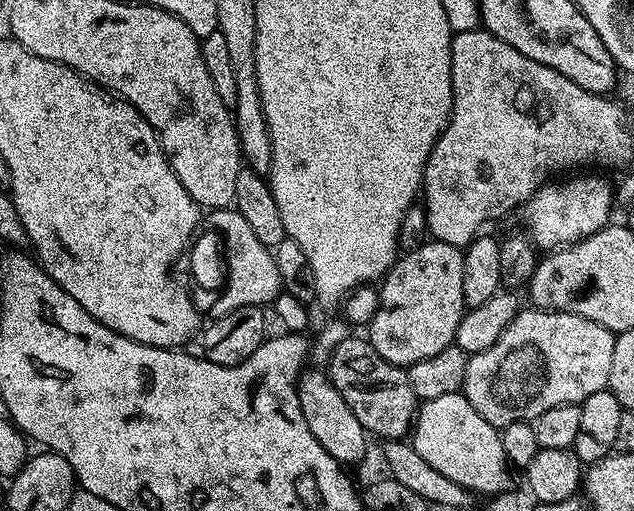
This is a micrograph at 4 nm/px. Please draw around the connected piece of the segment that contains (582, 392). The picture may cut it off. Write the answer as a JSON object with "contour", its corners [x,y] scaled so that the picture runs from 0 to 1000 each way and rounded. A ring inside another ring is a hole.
{"contour":[[[839,599],[830,603],[830,611],[828,605],[817,609],[815,620],[806,630],[806,638],[800,638],[800,646],[793,646],[793,654],[787,654],[787,665],[778,677],[768,677],[768,685],[760,689],[744,691],[737,708],[730,773],[737,779],[737,787],[743,787],[743,795],[749,795],[749,802],[756,802],[756,810],[762,810],[762,818],[768,818],[768,826],[774,826],[778,836],[785,841],[806,834],[806,826],[819,826],[820,822],[839,826],[845,814],[858,810],[875,795],[888,795],[890,791],[915,793],[926,779],[932,779],[932,771],[956,765],[964,740],[964,699],[970,695],[968,652],[961,650],[951,638],[945,638],[945,630],[932,630],[926,622],[909,618],[899,611],[868,611]]]}

